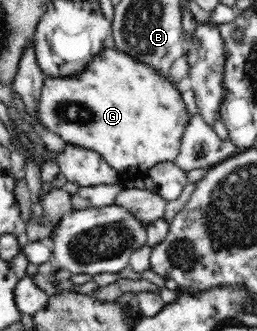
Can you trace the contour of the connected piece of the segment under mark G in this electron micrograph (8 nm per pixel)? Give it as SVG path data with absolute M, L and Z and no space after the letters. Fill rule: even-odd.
M105 48L91 60L91 64L87 64L87 68L84 69L79 76L49 76L44 78L44 86L42 87L39 100L40 123L49 131L53 132L53 134L57 134L57 136L63 138L66 143L96 152L105 162L108 162L116 171L119 171L124 179L143 178L148 168L154 167L157 163L166 163L176 159L180 151L183 132L185 132L190 122L189 111L187 111L183 97L181 97L182 92L177 89L177 86L169 77L169 75L157 71L157 69L151 67L151 65L138 61L133 58L132 55L119 52L115 48Z

